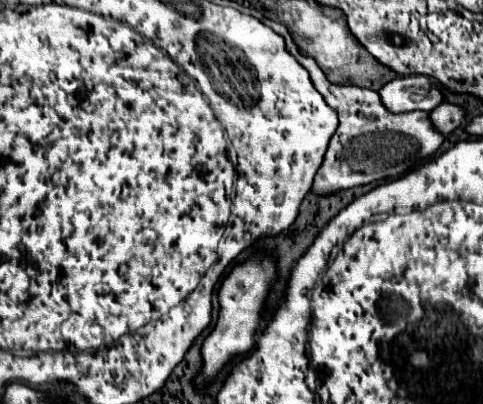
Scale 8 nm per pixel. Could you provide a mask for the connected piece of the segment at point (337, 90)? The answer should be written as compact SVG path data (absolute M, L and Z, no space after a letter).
M288 42L288 50L310 72L310 78L316 90L324 96L324 100L332 108L338 110L338 118L340 118L340 126L334 132L328 144L328 150L324 154L322 166L318 168L318 174L314 178L312 190L316 194L332 194L338 190L370 184L374 180L408 174L422 162L430 160L444 144L444 136L440 134L440 130L436 130L436 126L432 126L428 112L392 114L380 102L378 92L370 88L360 88L360 86L336 86L328 82L320 66L316 66L312 58L302 56L292 42Z

